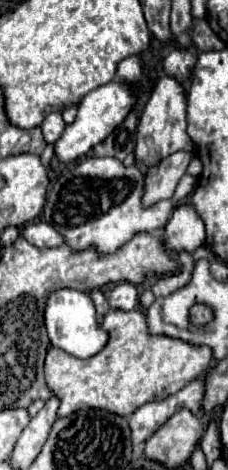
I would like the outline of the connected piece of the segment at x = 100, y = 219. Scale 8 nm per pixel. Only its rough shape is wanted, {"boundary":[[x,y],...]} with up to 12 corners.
{"boundary":[[86,157],[50,185],[44,219],[80,251],[160,231],[146,169]]}

